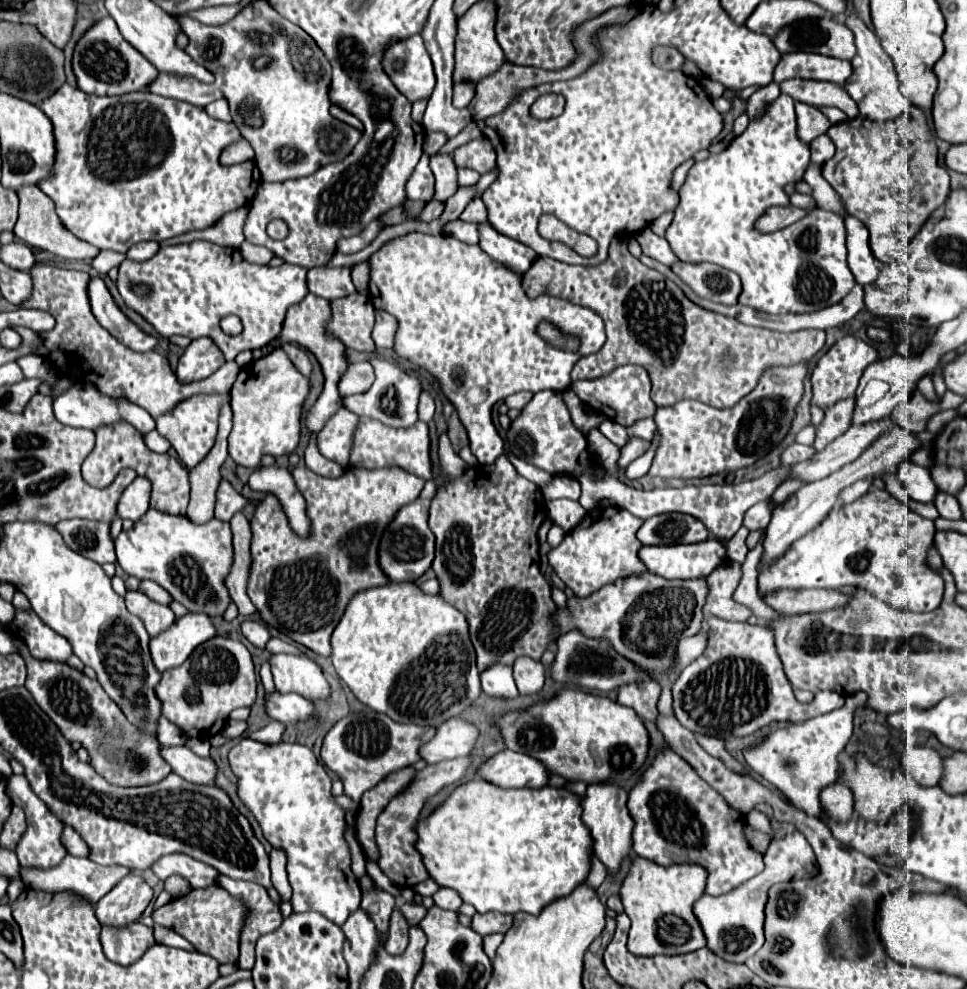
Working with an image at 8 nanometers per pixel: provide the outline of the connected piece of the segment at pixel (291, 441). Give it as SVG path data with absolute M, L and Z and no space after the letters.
M274 348L270 354L252 360L242 368L240 378L230 390L230 406L234 412L234 428L228 438L228 452L236 464L246 468L258 468L262 456L292 454L300 444L302 432L302 406L310 394L310 380L296 370L282 348Z

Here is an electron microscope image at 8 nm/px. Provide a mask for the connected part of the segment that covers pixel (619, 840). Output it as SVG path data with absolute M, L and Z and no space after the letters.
M590 784L586 790L586 796L582 800L582 808L584 808L582 820L590 828L590 832L594 836L596 856L606 866L610 876L616 876L620 872L624 858L628 858L628 854L632 852L634 820L628 814L626 800L628 800L628 792L614 784Z

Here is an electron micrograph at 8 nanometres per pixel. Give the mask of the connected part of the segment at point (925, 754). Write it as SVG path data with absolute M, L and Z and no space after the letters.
M928 746L902 752L902 768L922 786L938 786L944 776L944 758Z

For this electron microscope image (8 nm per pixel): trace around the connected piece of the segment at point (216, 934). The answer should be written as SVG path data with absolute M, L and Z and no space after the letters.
M212 884L202 890L192 890L190 894L170 900L160 910L152 912L154 924L160 924L164 928L170 928L190 940L196 950L202 954L212 956L220 964L226 962L238 962L238 928L242 924L244 908L234 900L222 886Z

